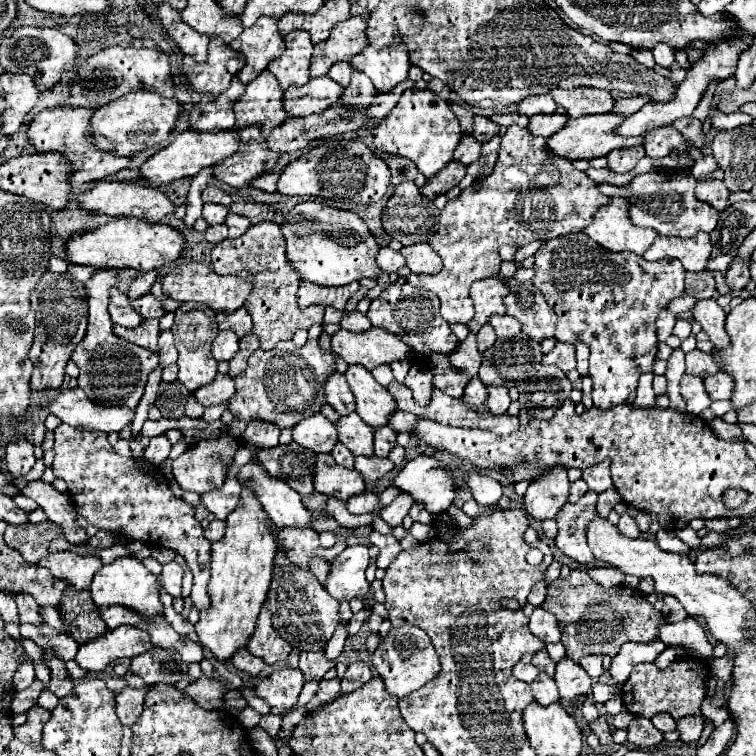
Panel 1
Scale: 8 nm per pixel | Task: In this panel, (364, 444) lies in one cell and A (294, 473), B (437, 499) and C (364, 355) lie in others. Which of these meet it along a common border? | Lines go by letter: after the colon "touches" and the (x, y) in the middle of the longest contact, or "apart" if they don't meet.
A: apart
B: apart
C: apart

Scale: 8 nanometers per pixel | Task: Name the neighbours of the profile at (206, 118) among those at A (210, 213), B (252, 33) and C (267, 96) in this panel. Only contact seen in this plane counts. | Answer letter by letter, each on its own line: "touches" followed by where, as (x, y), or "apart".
A: apart
B: touches (241, 80)
C: touches (235, 103)

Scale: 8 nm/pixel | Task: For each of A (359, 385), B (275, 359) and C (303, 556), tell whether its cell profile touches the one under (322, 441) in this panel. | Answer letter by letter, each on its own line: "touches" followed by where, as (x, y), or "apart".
A: apart
B: touches (305, 417)
C: apart

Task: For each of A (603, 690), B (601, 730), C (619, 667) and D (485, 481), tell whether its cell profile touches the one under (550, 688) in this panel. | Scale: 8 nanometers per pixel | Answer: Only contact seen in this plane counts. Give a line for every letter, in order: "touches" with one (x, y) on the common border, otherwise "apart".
A: apart
B: apart
C: apart
D: apart

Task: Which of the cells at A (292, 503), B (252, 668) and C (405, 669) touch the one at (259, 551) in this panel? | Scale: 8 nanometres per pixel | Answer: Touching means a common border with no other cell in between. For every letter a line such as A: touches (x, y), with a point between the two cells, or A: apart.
A: touches (261, 504)
B: touches (235, 652)
C: apart

